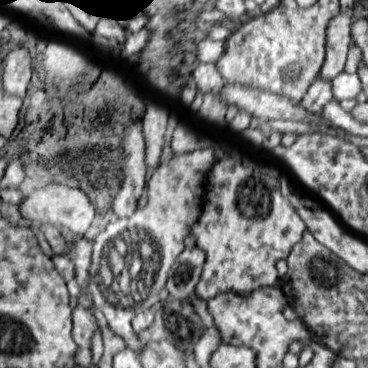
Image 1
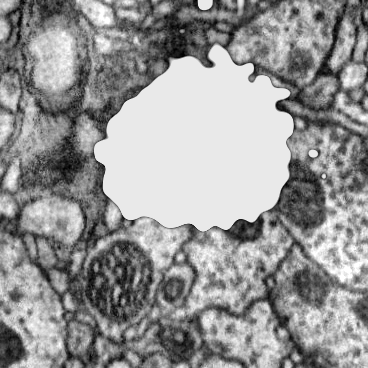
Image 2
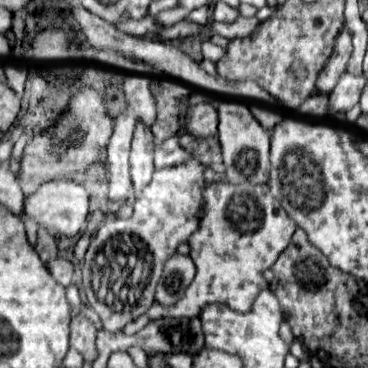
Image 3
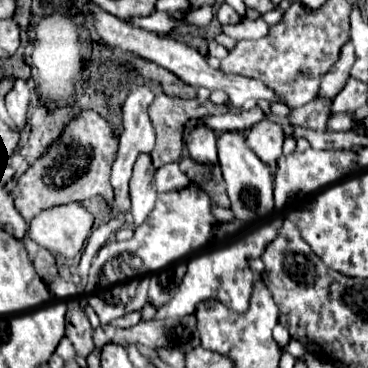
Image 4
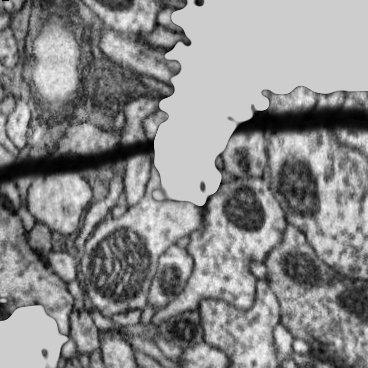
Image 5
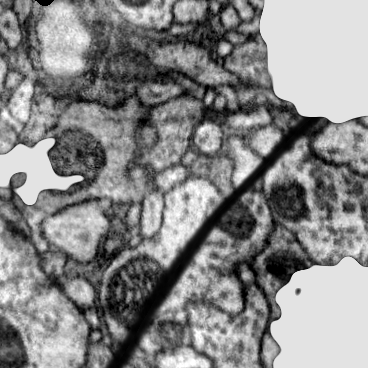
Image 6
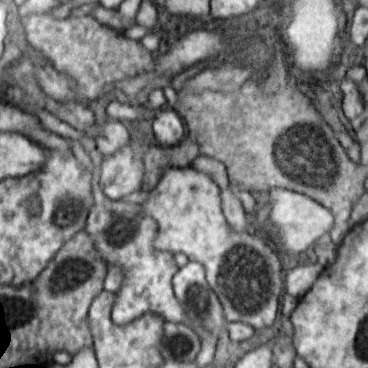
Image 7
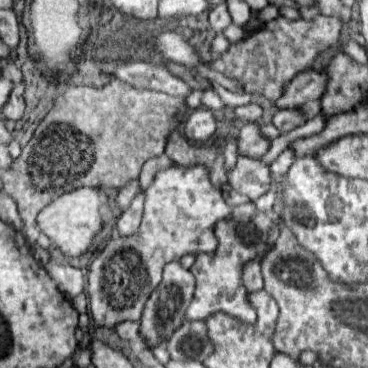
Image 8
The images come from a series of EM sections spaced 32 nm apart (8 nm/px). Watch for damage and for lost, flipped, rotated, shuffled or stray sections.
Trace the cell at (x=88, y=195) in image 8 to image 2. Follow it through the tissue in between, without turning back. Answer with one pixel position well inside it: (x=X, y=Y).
(x=51, y=216)

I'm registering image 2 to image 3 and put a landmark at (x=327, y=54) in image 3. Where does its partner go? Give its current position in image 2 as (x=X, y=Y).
(x=329, y=46)

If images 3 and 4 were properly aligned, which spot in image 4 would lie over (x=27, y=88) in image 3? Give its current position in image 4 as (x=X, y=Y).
(x=26, y=121)

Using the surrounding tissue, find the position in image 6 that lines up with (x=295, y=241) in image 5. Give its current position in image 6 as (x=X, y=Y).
(x=286, y=244)

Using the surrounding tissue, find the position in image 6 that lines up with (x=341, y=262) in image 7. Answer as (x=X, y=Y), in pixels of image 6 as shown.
(x=37, y=271)

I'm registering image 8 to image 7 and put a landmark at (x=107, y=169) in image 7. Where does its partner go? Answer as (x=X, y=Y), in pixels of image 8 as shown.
(x=260, y=169)

